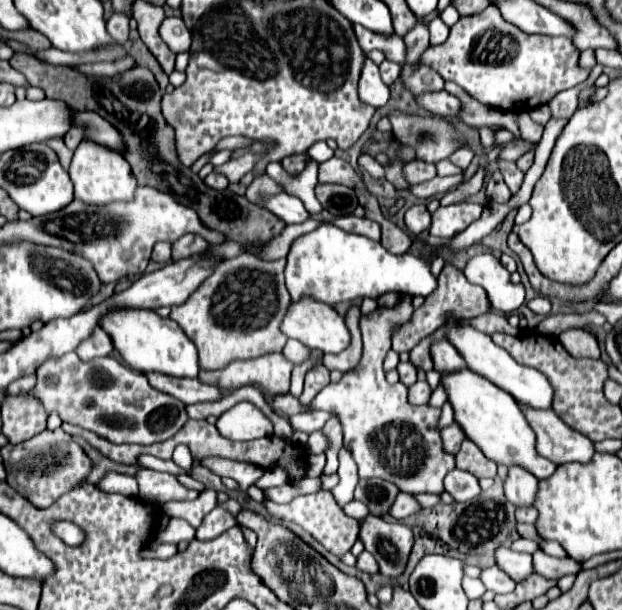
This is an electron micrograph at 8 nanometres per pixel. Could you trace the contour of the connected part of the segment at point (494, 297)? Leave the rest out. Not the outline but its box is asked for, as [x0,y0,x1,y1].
[464,252,524,312]

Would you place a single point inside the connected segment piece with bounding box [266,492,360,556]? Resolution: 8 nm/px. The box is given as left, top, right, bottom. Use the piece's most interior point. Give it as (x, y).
(318, 513)

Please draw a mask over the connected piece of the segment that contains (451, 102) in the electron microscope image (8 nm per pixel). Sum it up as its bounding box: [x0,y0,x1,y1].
[416,90,462,118]

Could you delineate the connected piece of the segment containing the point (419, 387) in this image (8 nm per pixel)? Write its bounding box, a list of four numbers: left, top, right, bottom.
[408,382,430,406]

